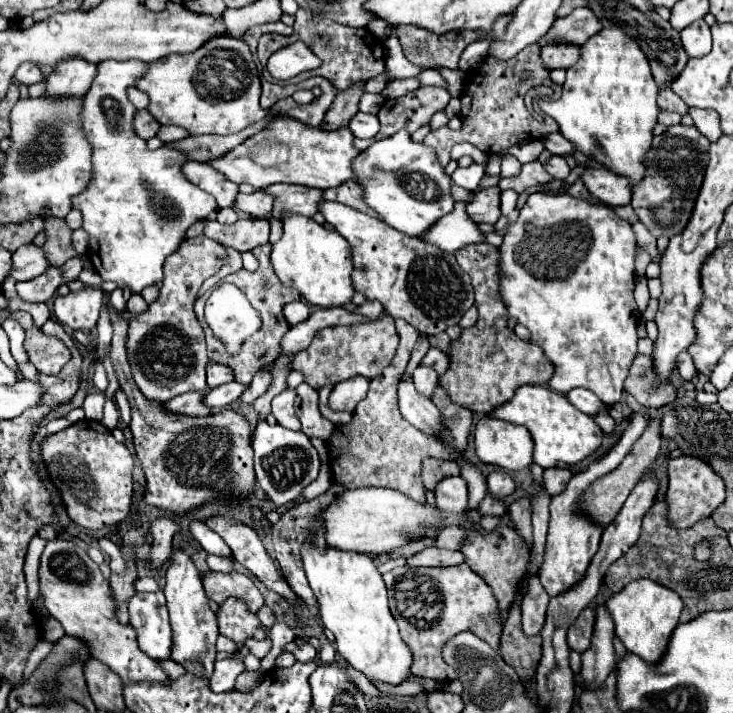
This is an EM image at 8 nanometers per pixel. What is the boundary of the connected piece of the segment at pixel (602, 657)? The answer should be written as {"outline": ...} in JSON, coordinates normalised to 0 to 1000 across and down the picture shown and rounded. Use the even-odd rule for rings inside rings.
{"outline":[[[825,849],[812,854],[812,882],[806,907],[793,919],[795,924],[795,955],[798,966],[814,966],[839,933],[839,913],[836,913],[836,893],[839,893],[839,874]]]}

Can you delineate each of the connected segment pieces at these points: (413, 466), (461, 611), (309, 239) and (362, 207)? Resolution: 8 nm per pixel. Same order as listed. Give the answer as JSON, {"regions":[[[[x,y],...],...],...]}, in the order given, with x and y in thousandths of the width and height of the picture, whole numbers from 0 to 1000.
{"regions":[[[[542,489],[533,512],[528,512],[520,526],[514,526],[506,534],[501,557],[484,571],[482,585],[471,596],[457,596],[454,610],[443,619],[452,641],[452,663],[454,675],[471,686],[487,686],[487,683],[531,683],[544,686],[550,694],[561,697],[569,705],[580,705],[580,680],[574,675],[574,649],[583,641],[607,644],[607,647],[623,647],[632,641],[637,630],[637,613],[643,607],[645,596],[645,579],[629,568],[621,568],[610,548],[596,540],[588,562],[596,568],[607,602],[615,607],[615,619],[607,619],[599,610],[583,610],[574,607],[569,599],[563,599],[558,590],[553,590],[542,571],[542,548],[539,540],[544,534],[544,526],[553,520],[553,495]]],[[[637,790],[623,795],[539,795],[523,806],[531,829],[531,851],[550,899],[563,913],[563,947],[599,958],[623,952],[623,941],[610,935],[602,921],[607,899],[629,885],[659,893],[673,910],[681,910],[686,871],[670,823],[640,798]]],[[[383,299],[383,313],[386,330],[378,341],[372,341],[370,352],[370,369],[383,397],[402,403],[422,425],[432,431],[462,431],[476,425],[484,411],[476,397],[482,380],[476,341],[460,324],[446,324],[430,307],[408,299]]],[[[473,254],[471,259],[462,259],[460,265],[446,265],[441,268],[441,276],[446,282],[460,282],[460,285],[468,285],[473,290],[482,290],[492,299],[501,299],[501,302],[509,302],[509,304],[517,304],[514,299],[509,299],[509,293],[495,282],[495,265],[492,259],[487,259],[484,254]]]]}

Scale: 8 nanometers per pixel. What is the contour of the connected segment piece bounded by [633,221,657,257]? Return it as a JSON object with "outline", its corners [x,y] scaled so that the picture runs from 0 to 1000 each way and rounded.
{"outline":[[[869,310],[866,316],[864,316],[864,327],[866,327],[866,332],[869,332],[869,341],[872,341],[872,346],[874,349],[880,349],[888,360],[894,360],[896,358],[896,344],[894,344],[894,332],[880,321],[880,316],[874,313],[874,310]]]}

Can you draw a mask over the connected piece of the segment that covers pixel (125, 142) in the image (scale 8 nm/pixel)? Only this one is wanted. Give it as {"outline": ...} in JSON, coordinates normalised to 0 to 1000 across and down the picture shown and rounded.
{"outline":[[[176,83],[176,86],[138,86],[135,102],[113,139],[113,181],[119,195],[127,203],[127,248],[130,254],[105,276],[100,276],[100,290],[113,299],[113,321],[121,330],[121,366],[127,377],[143,391],[157,394],[162,405],[176,405],[179,411],[192,411],[198,403],[206,403],[222,391],[222,369],[236,358],[252,335],[255,321],[288,302],[296,288],[293,279],[258,257],[247,234],[258,226],[252,215],[233,206],[220,206],[214,212],[201,209],[201,198],[184,189],[181,164],[187,153],[173,136],[173,125],[184,119],[190,108],[201,100],[201,88]]]}

